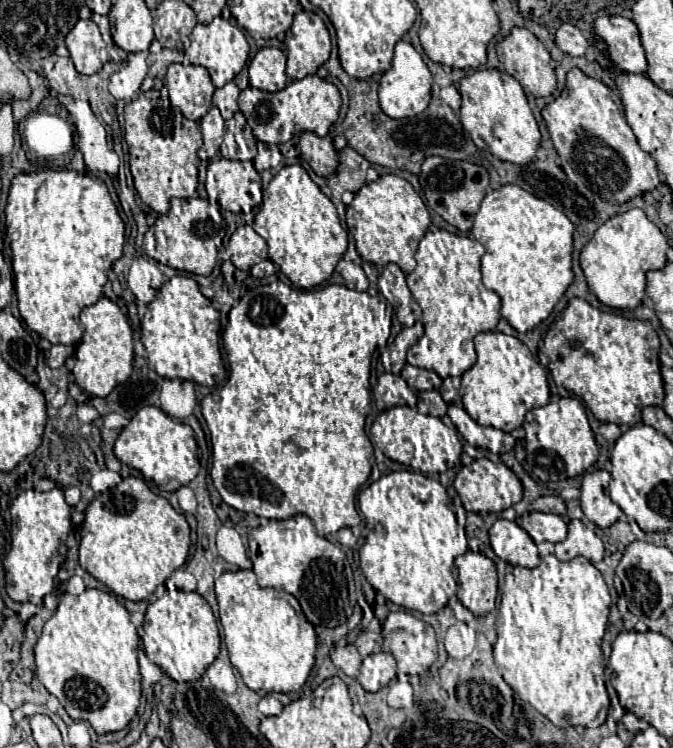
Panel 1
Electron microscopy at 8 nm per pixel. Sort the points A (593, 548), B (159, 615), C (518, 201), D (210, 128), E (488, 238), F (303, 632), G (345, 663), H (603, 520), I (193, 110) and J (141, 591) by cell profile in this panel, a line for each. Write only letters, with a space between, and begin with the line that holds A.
A
B
C E
D
F
G
H
I
J

